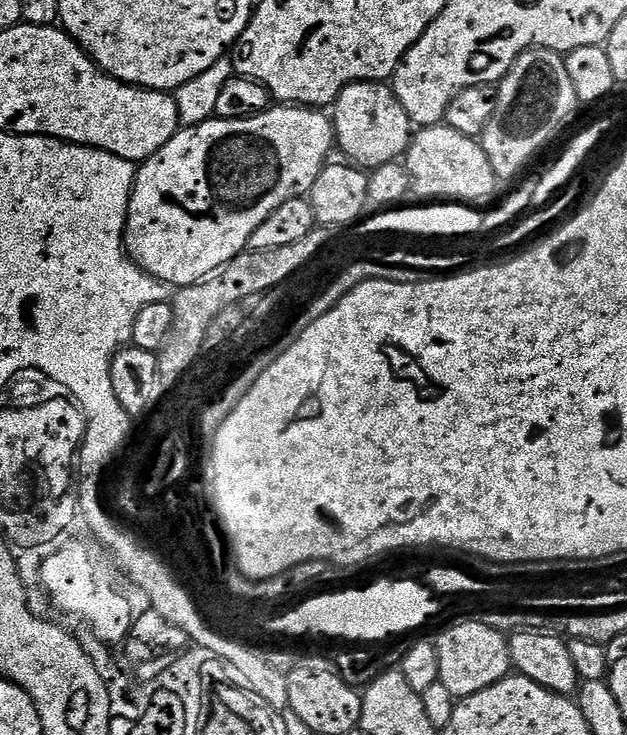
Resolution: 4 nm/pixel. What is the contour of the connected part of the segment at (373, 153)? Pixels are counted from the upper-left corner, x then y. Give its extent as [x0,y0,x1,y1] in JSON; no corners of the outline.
[330,82,414,170]

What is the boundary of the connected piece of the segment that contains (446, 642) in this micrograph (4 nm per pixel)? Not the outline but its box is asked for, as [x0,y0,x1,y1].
[435,623,513,701]

